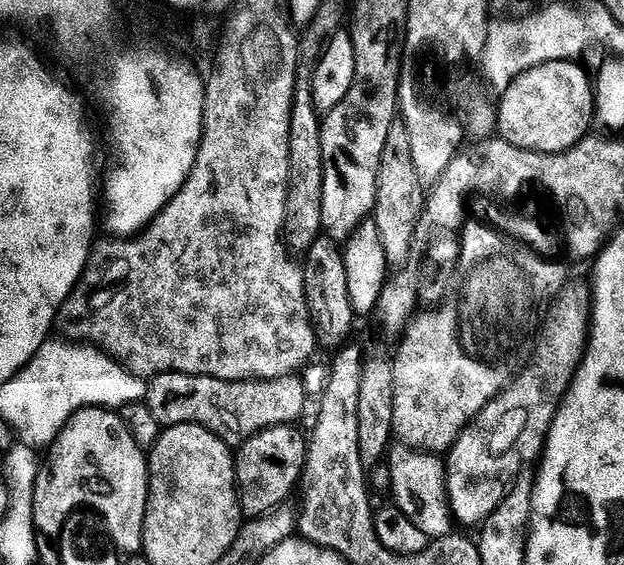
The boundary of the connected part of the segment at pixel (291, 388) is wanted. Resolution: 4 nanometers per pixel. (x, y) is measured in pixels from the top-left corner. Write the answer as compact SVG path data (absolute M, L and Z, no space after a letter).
M165 372L149 381L144 400L163 426L199 424L227 442L245 442L266 428L294 424L306 408L308 393L297 375L280 380L217 380Z

